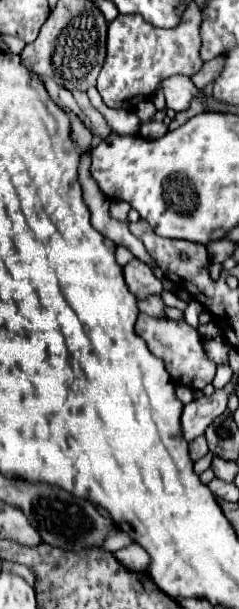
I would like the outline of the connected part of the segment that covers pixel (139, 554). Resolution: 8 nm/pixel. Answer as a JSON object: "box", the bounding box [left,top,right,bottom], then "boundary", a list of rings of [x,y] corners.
{"box":[114,544,150,570],"boundary":[[[132,544],[128,546],[128,550],[120,550],[114,554],[120,562],[124,562],[124,566],[128,566],[128,570],[146,570],[148,564],[150,564],[150,556],[148,552],[138,546],[138,544]]]}

